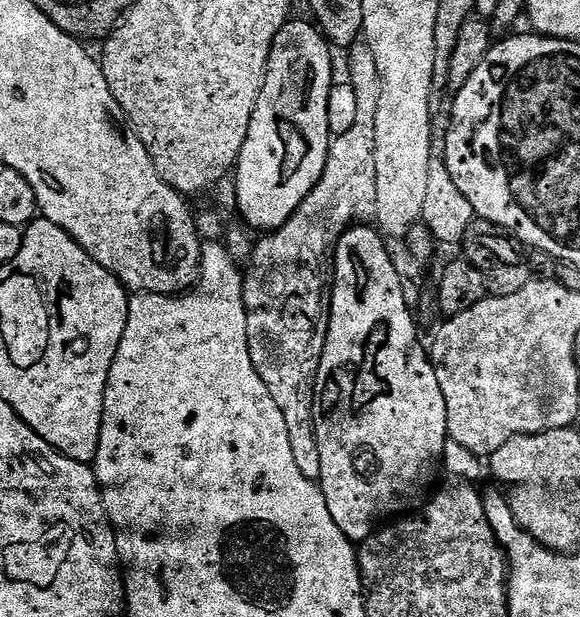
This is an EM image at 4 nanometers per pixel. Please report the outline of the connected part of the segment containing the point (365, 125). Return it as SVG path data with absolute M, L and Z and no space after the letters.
M358 43L348 50L349 53L349 77L347 84L355 91L355 124L349 130L343 131L343 135L333 137L329 142L329 158L325 164L323 175L319 183L299 203L299 207L278 229L266 232L262 241L258 240L253 246L253 252L247 258L247 264L243 269L243 295L245 300L245 310L247 311L247 343L249 344L249 354L251 363L255 363L255 371L259 371L259 379L267 383L267 391L271 391L271 399L279 407L279 412L287 422L287 436L291 439L291 452L295 454L295 463L299 466L299 471L307 475L307 479L317 481L321 476L321 464L319 463L319 439L315 435L315 419L313 418L313 396L315 395L315 383L317 382L317 372L319 363L323 359L323 347L327 343L327 331L329 330L329 295L331 292L331 266L333 264L333 252L337 249L339 239L345 232L352 229L358 223L369 223L377 216L377 196L375 195L375 111L379 111L379 67L375 67L375 55L369 50L369 46Z

